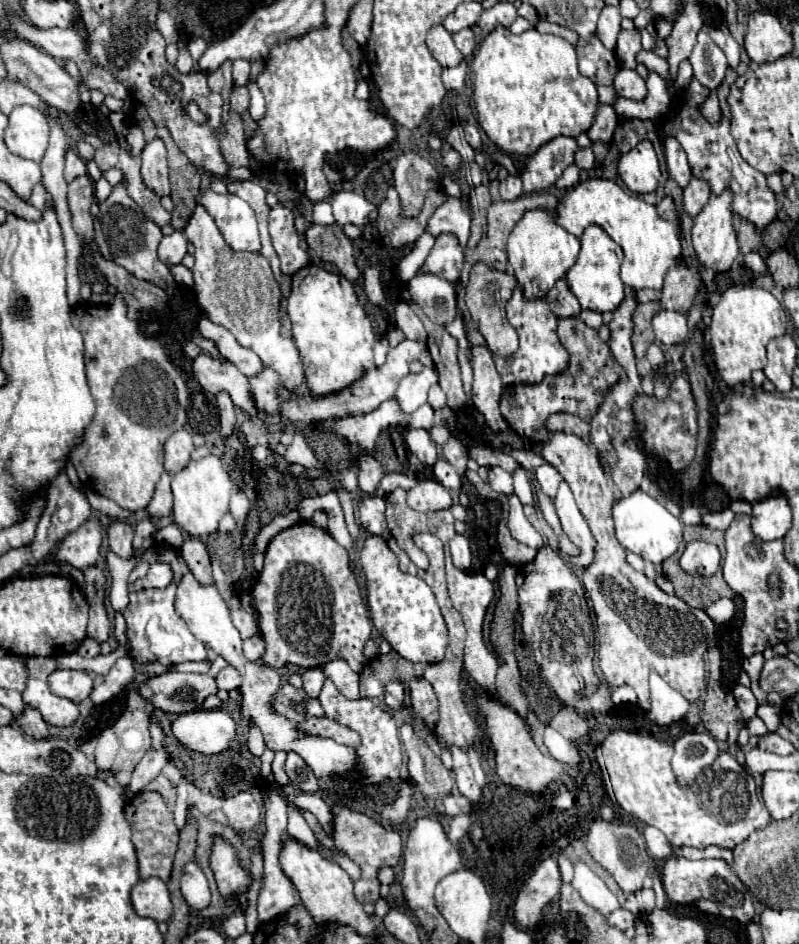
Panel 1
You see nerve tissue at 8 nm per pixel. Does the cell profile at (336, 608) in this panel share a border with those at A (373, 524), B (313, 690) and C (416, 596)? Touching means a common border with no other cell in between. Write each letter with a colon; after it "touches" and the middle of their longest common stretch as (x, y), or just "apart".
A: apart
B: touches (311, 666)
C: touches (369, 612)

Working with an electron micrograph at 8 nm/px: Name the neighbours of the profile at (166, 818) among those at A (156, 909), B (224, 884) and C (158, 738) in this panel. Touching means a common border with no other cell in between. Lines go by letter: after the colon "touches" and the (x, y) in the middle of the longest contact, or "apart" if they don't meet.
A: touches (156, 877)
B: apart
C: touches (134, 794)

